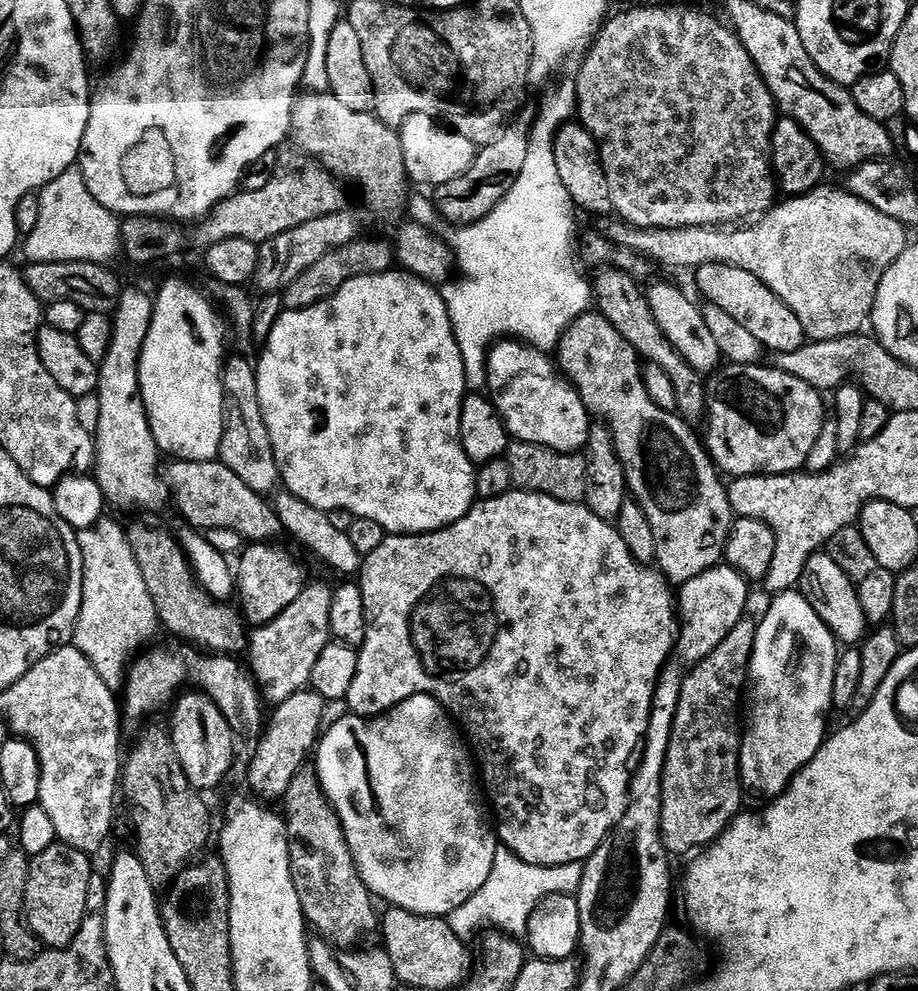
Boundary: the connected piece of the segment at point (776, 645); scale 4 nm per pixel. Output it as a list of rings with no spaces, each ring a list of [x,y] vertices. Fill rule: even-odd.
[[[799,590],[781,592],[756,625],[756,641],[750,669],[752,705],[746,708],[746,727],[740,742],[740,783],[753,788],[767,798],[775,798],[792,783],[792,779],[812,761],[826,739],[824,727],[828,711],[833,711],[834,670],[838,655],[838,641],[831,630],[818,618],[814,606],[806,602]]]

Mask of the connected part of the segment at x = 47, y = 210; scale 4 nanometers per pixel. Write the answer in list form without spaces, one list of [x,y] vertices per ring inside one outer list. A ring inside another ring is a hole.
[[[79,167],[68,168],[58,178],[54,178],[45,188],[38,193],[40,199],[40,209],[36,212],[36,225],[32,228],[32,233],[28,236],[28,241],[23,241],[22,252],[32,260],[37,260],[40,264],[59,265],[62,262],[94,262],[95,264],[107,265],[108,259],[115,252],[121,251],[120,247],[120,220],[115,212],[106,210],[94,194],[86,186],[86,178],[81,174]]]

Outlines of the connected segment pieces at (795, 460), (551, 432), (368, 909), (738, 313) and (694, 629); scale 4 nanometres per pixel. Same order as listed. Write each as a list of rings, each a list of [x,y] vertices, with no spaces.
[[[728,364],[706,380],[706,447],[712,463],[728,478],[799,472],[824,432],[822,393],[794,374],[762,365]]]
[[[504,338],[493,343],[488,349],[486,392],[504,419],[512,440],[534,442],[559,452],[579,453],[587,449],[593,417],[572,381],[549,353],[520,338]]]
[[[315,767],[301,768],[284,793],[282,803],[292,859],[291,887],[298,890],[304,919],[313,933],[316,931],[318,935],[325,936],[334,947],[352,948],[375,928],[377,931],[378,912],[376,916],[376,908],[372,905],[374,897],[362,882],[346,842],[344,827],[340,825],[332,804],[324,797]]]
[[[707,264],[695,269],[694,276],[697,290],[705,296],[703,299],[716,306],[722,306],[726,314],[731,314],[744,329],[754,334],[754,338],[758,338],[760,345],[767,351],[769,348],[769,353],[798,350],[806,343],[804,327],[798,314],[794,314],[792,307],[782,298],[778,298],[774,290],[770,290],[762,281],[754,278],[750,270],[742,270],[729,264]]]
[[[717,566],[698,574],[698,578],[690,578],[678,592],[678,614],[682,619],[682,625],[678,630],[678,639],[676,642],[674,656],[680,659],[685,666],[691,666],[702,662],[710,653],[716,649],[718,642],[738,626],[738,622],[745,619],[748,608],[748,587],[749,581],[741,572],[737,572],[731,566]]]

